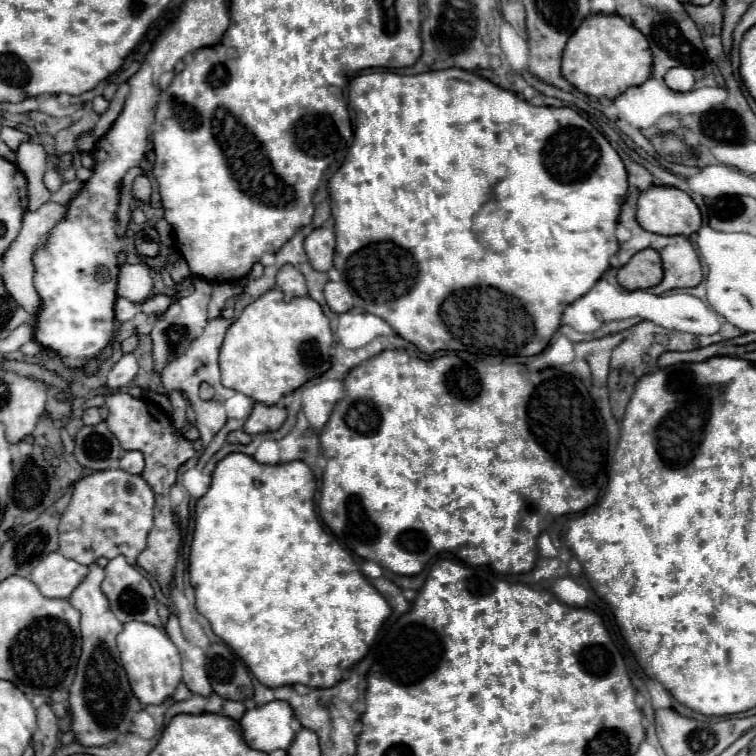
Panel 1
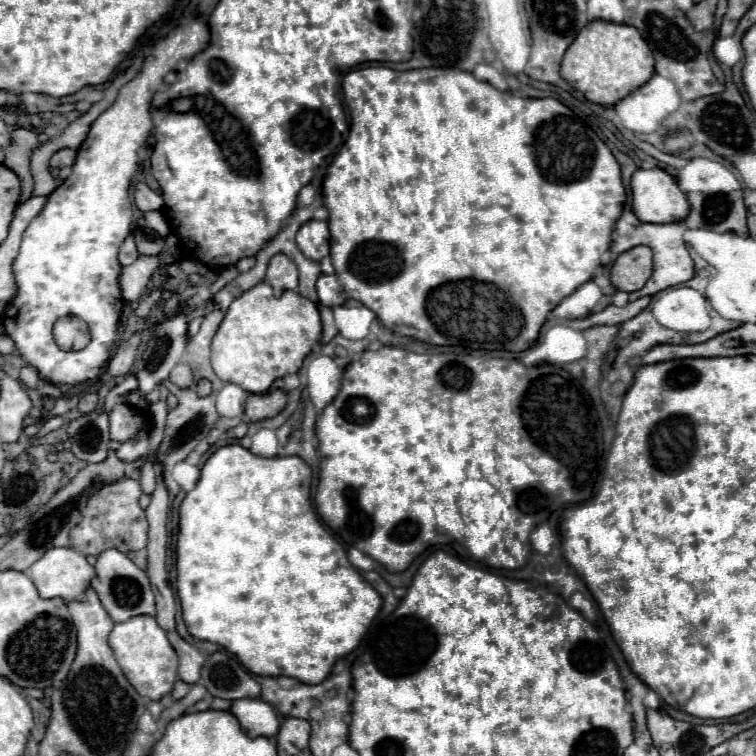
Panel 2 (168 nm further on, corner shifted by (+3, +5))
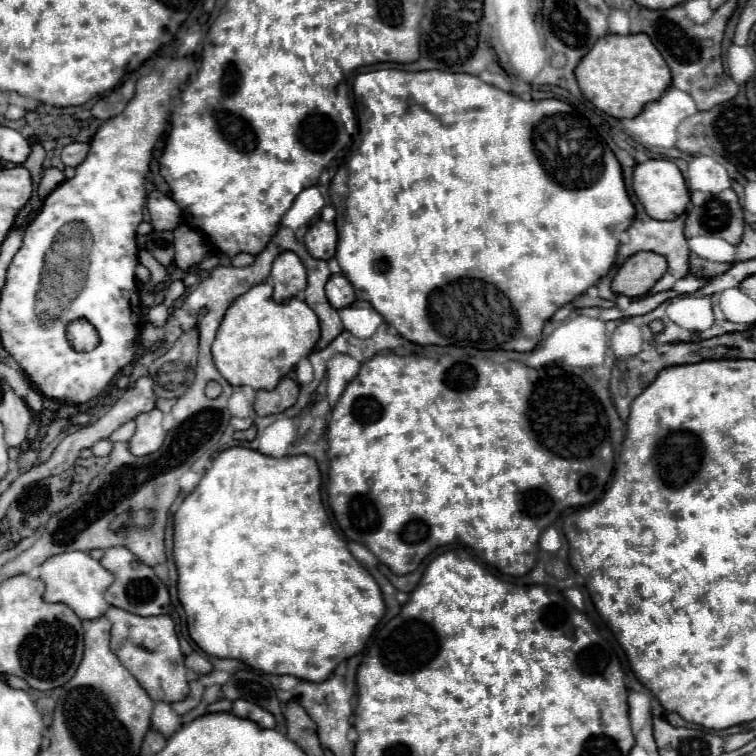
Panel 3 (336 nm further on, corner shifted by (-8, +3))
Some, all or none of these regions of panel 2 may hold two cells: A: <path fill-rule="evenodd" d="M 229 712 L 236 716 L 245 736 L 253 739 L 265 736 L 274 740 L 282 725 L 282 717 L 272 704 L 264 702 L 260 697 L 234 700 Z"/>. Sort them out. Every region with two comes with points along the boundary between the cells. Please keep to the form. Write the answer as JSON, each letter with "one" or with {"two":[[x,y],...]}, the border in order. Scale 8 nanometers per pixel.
{"A":"one"}

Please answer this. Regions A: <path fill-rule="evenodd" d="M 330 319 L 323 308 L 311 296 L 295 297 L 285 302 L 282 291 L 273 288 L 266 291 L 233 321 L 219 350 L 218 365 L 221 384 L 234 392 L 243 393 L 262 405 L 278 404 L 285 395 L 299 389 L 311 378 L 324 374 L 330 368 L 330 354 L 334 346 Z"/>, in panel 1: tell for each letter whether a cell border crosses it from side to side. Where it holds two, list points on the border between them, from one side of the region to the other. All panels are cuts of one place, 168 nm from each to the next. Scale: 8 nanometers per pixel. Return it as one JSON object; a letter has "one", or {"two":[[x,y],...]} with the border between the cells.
{"A":"one"}

